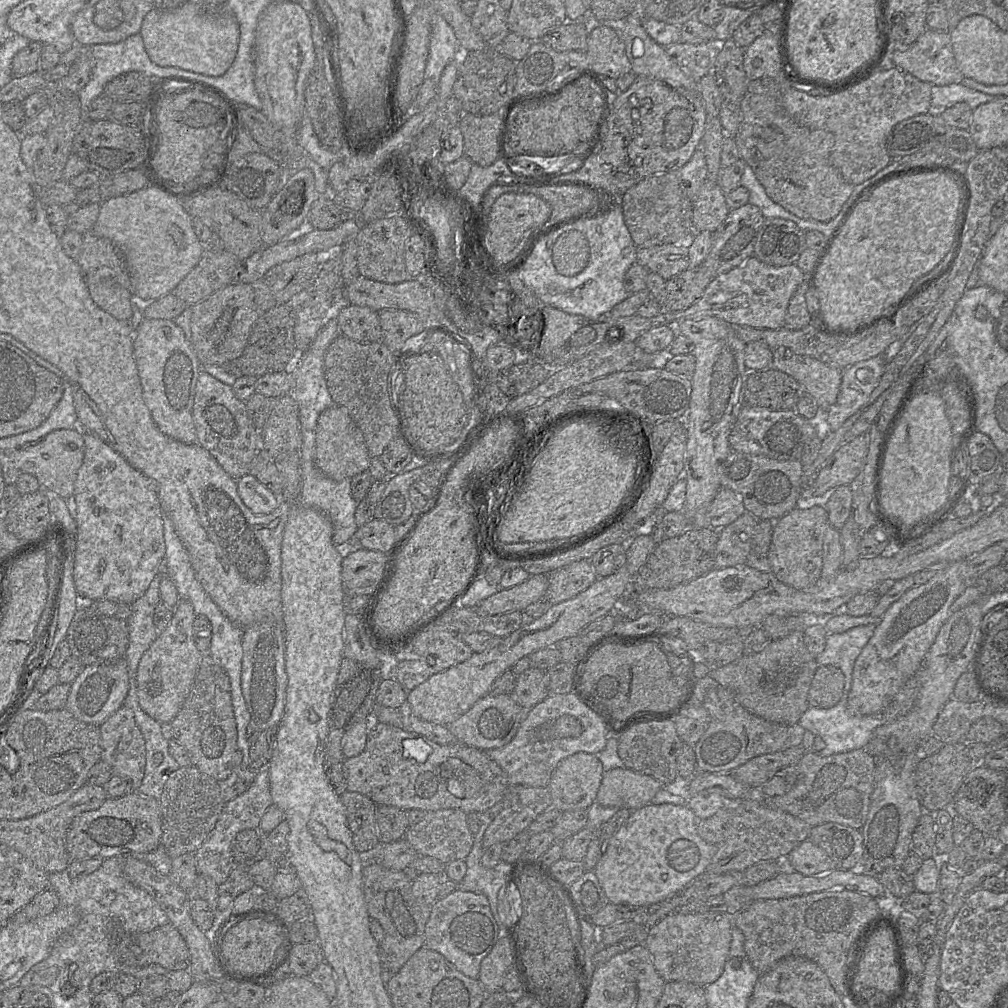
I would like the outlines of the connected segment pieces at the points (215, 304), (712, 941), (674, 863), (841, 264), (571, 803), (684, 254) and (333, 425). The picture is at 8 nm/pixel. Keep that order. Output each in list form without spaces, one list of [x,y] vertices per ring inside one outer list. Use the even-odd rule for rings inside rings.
[[[231,283],[190,307],[192,307],[190,319],[191,344],[201,364],[223,366],[242,354],[247,345],[253,324],[259,317],[254,301],[254,286],[252,284]]]
[[[723,912],[672,913],[648,930],[644,945],[658,974],[667,981],[707,986],[722,974],[732,940],[733,916]]]
[[[648,803],[631,811],[619,830],[602,844],[602,855],[593,869],[607,899],[612,904],[647,907],[678,894],[700,877],[716,851],[697,834],[698,819],[687,806]]]
[[[946,170],[910,172],[872,192],[853,211],[818,268],[815,285],[820,310],[831,327],[855,327],[883,313],[922,276],[942,266],[952,249],[963,195],[961,178]]]
[[[576,752],[562,759],[547,785],[552,806],[560,811],[588,809],[596,801],[603,773],[596,754]]]
[[[688,242],[637,248],[636,262],[668,280],[690,267]]]
[[[334,404],[319,415],[315,430],[314,463],[323,475],[335,481],[351,479],[367,471],[370,461],[363,434],[344,407]]]

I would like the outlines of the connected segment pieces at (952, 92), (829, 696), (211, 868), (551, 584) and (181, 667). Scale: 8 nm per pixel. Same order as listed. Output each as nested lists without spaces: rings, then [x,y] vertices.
[[[949,84],[945,86],[931,86],[931,107],[939,115],[945,109],[956,103],[967,103],[972,110],[978,106],[994,101],[995,96],[985,94],[959,84]]]
[[[818,666],[811,681],[807,701],[809,707],[828,709],[841,699],[844,675],[834,666]]]
[[[263,766],[256,772],[254,781],[244,793],[225,803],[215,827],[202,845],[194,852],[197,875],[208,875],[217,886],[224,883],[235,866],[232,856],[232,844],[236,835],[245,829],[258,829],[262,816],[272,804],[269,768],[268,766]]]
[[[589,559],[572,562],[548,573],[548,588],[543,599],[550,605],[573,598],[598,578]]]
[[[180,600],[168,627],[143,654],[137,669],[137,694],[143,711],[159,723],[172,722],[193,686],[202,658],[195,646],[192,625],[194,609],[189,601]]]

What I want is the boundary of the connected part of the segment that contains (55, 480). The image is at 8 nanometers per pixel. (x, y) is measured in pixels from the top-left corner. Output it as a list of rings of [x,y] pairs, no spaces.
[[[80,428],[55,430],[35,444],[3,452],[7,452],[10,460],[22,473],[35,476],[47,493],[68,499],[73,495],[77,472],[83,463],[83,431]]]

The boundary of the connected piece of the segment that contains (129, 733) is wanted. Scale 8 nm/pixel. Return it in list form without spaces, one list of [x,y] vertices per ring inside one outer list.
[[[121,706],[100,725],[101,761],[107,763],[113,776],[119,776],[131,783],[137,790],[142,783],[146,766],[146,747],[143,735],[136,724],[134,713]]]

